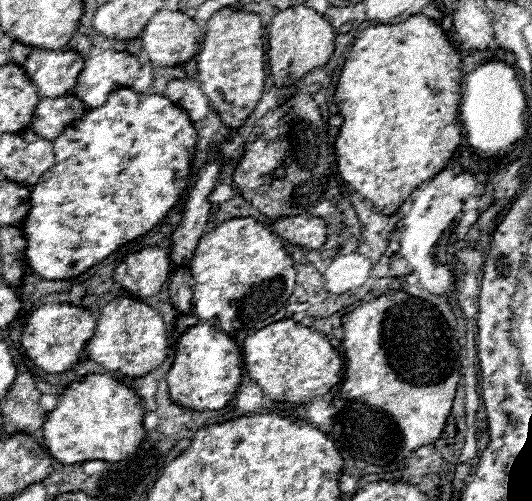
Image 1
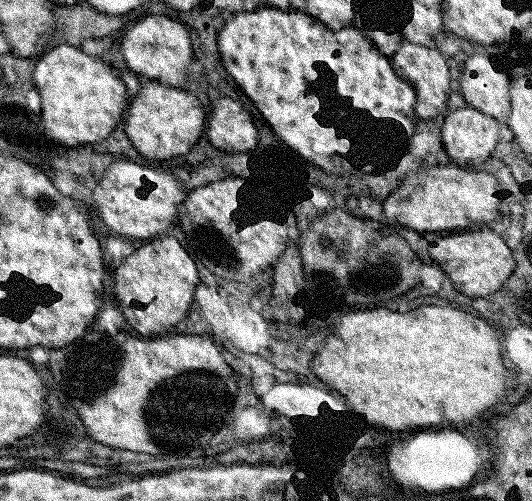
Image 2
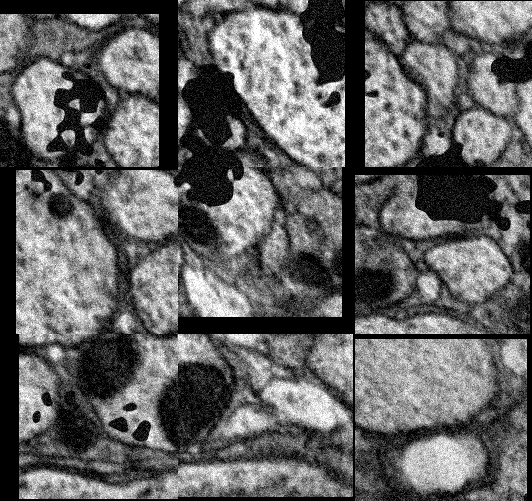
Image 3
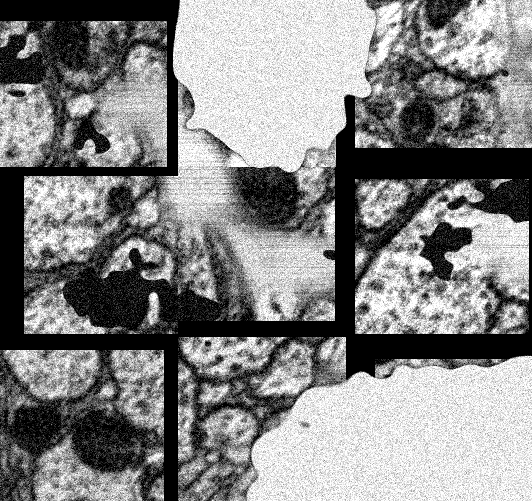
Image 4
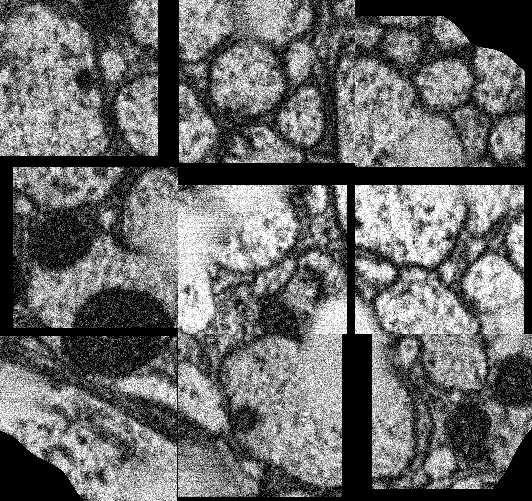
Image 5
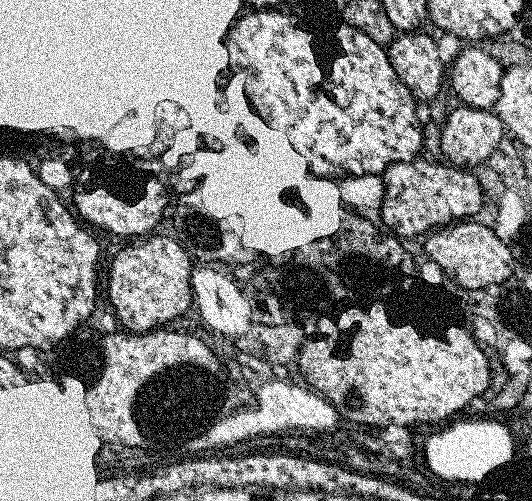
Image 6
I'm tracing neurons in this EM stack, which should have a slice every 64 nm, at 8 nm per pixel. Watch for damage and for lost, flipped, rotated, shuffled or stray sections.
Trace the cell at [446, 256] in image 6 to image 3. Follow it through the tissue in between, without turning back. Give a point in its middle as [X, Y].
[475, 269]

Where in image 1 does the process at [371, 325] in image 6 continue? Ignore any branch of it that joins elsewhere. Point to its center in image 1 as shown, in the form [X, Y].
[401, 90]

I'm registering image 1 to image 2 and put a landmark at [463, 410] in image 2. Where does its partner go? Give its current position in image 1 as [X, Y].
[444, 70]

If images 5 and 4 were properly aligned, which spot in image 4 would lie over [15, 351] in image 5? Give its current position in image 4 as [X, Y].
[9, 485]

